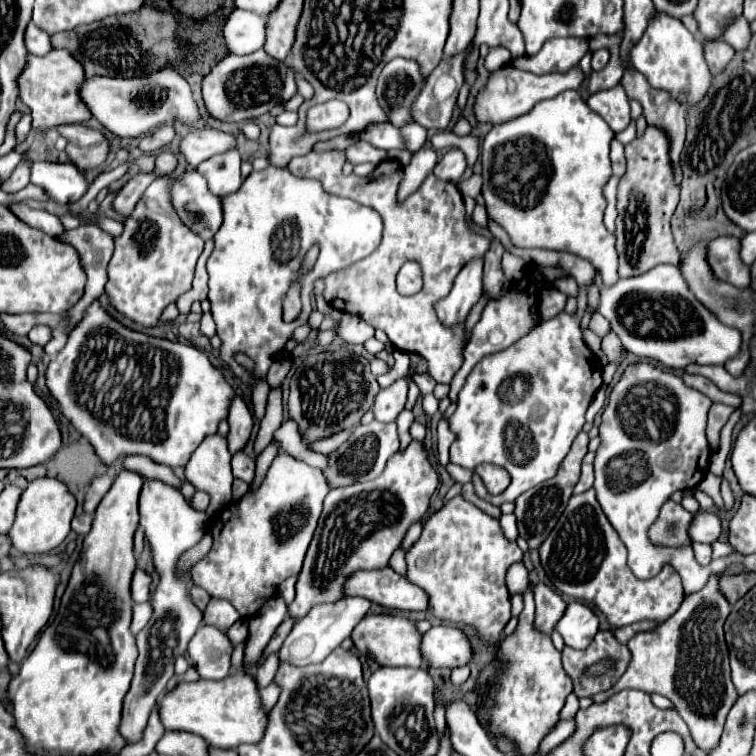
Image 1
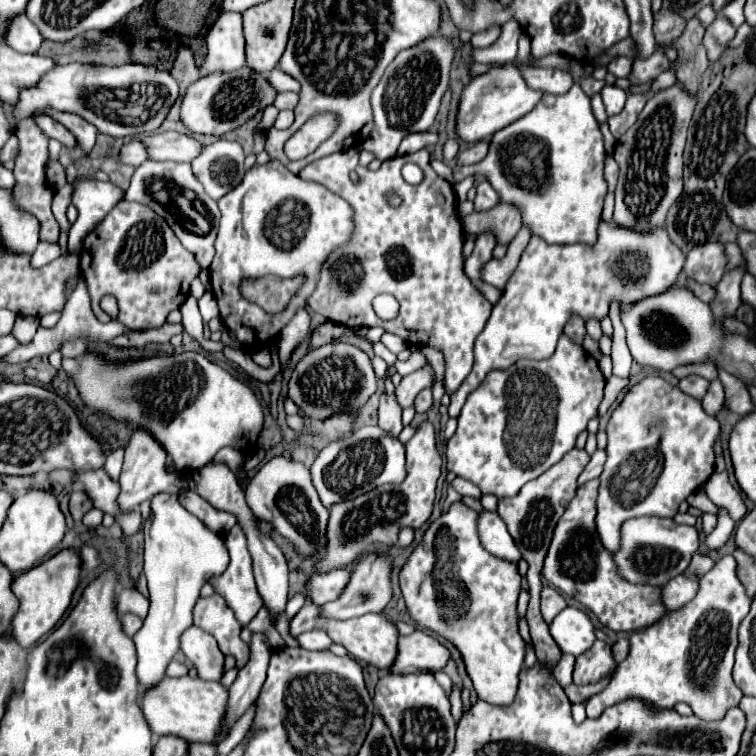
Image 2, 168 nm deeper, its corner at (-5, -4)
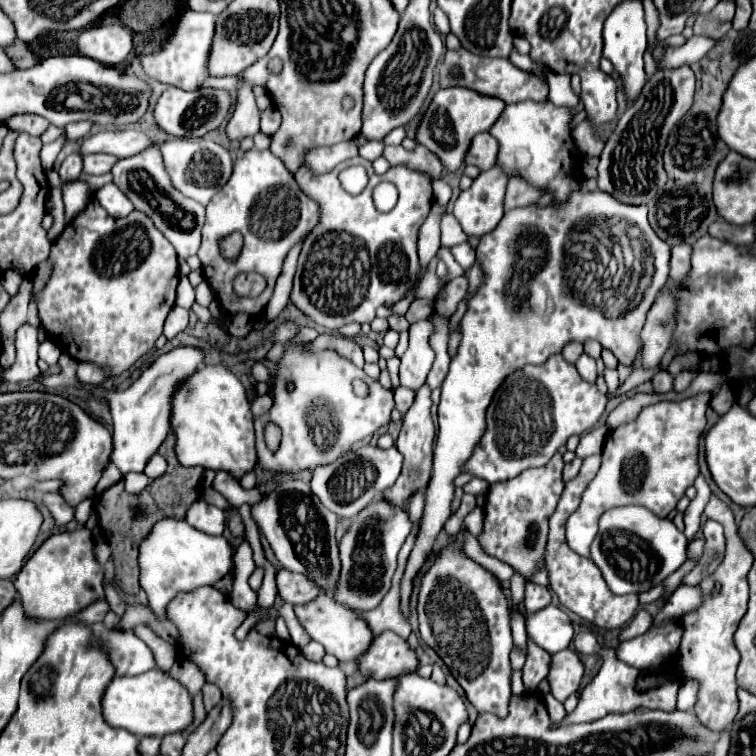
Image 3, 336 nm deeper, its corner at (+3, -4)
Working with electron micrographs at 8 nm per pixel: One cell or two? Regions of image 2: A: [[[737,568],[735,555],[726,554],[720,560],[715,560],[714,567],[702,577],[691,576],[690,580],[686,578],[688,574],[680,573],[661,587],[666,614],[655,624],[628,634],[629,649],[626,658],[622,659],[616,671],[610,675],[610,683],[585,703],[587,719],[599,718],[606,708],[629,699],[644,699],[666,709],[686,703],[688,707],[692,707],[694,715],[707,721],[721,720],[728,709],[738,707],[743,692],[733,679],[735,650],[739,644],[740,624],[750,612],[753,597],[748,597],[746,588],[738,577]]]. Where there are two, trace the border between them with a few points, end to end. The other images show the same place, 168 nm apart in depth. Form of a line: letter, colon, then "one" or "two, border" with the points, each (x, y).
A: two, border (698, 578), (695, 594), (681, 607), (667, 611)

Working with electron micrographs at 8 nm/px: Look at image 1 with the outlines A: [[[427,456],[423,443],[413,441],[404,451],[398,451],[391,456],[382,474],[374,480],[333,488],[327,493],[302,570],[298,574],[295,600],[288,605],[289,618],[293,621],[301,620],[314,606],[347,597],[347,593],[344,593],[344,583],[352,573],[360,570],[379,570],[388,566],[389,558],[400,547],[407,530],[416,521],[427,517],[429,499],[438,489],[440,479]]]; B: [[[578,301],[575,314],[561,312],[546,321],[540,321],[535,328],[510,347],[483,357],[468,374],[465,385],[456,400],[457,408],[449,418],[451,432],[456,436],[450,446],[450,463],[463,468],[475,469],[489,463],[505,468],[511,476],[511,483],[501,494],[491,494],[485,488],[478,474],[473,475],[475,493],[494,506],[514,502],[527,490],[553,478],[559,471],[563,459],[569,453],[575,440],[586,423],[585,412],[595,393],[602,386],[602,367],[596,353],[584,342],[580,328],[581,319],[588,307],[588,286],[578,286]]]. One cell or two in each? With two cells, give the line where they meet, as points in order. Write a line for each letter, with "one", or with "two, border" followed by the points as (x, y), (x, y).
A: one
B: one

